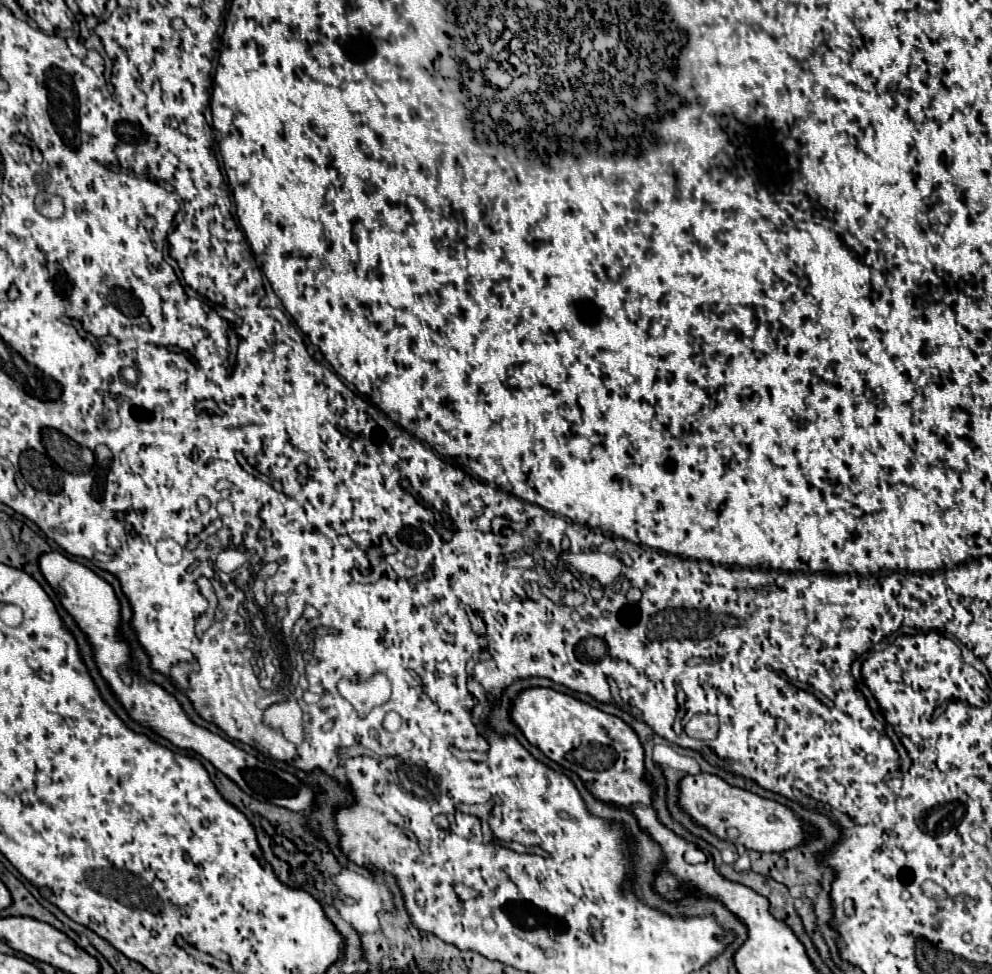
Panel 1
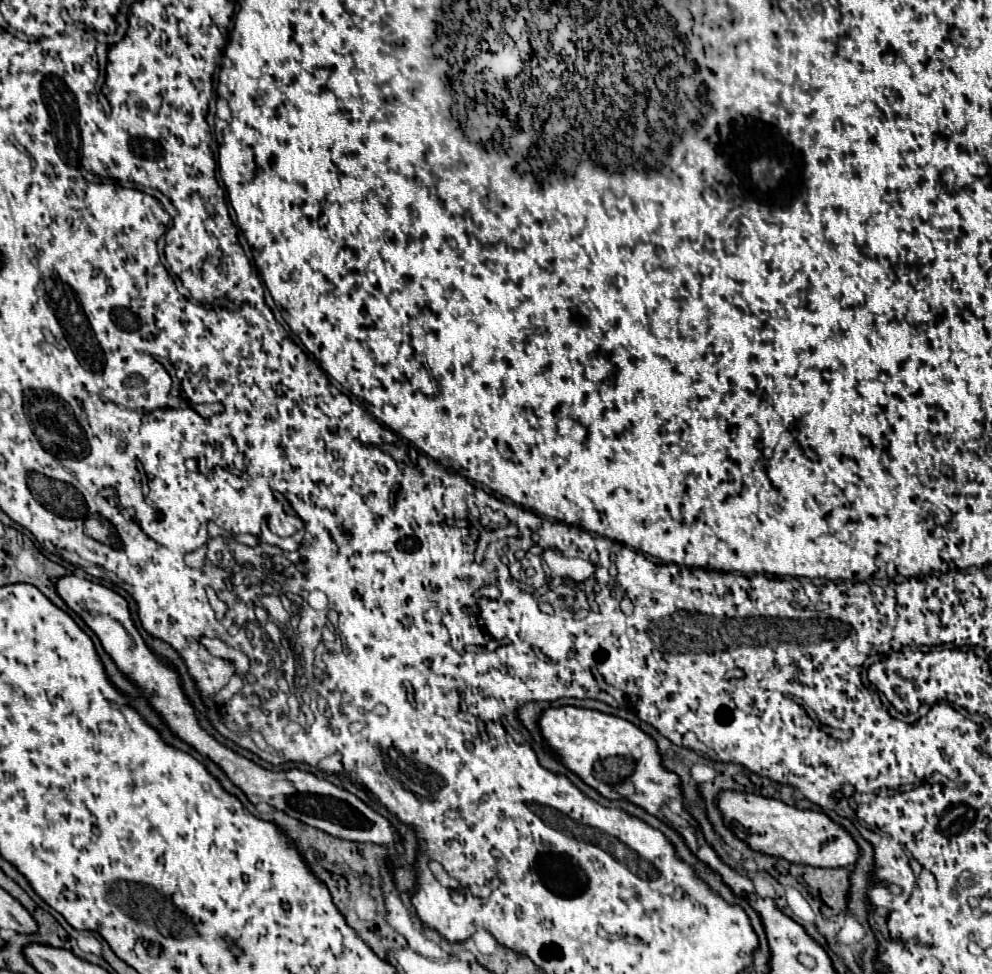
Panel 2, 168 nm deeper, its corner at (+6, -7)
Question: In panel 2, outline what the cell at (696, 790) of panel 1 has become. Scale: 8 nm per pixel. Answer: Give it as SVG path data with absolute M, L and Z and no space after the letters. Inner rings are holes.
M719 793L719 809L723 819L731 825L735 835L755 851L783 857L793 863L813 865L813 867L847 867L855 865L861 857L861 847L841 825L837 825L829 815L809 809L797 809L777 799L767 799L753 793Z

